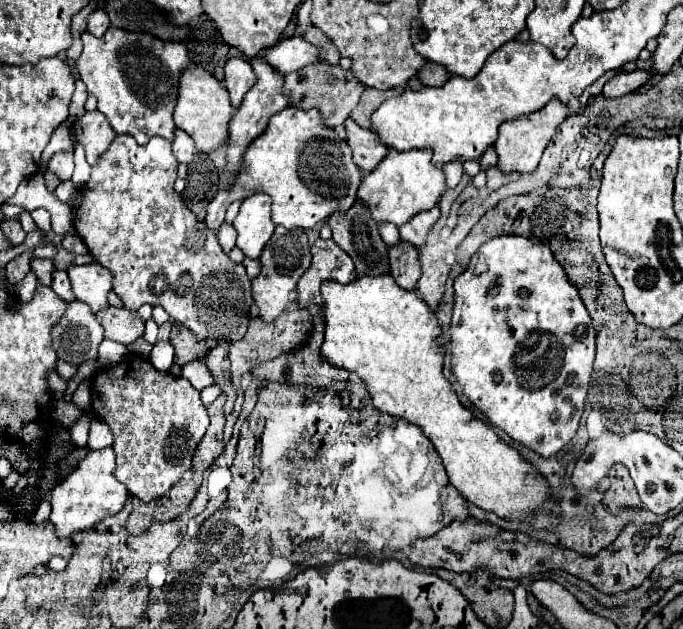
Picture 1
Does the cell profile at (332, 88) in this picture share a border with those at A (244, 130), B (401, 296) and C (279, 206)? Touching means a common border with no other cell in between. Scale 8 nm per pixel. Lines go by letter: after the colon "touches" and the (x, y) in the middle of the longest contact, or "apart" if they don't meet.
A: touches (282, 91)
B: apart
C: touches (314, 108)

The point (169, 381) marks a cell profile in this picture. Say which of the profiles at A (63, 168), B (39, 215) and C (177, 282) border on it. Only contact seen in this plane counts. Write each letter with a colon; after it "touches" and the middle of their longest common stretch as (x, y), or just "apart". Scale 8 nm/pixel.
A: apart
B: apart
C: apart

